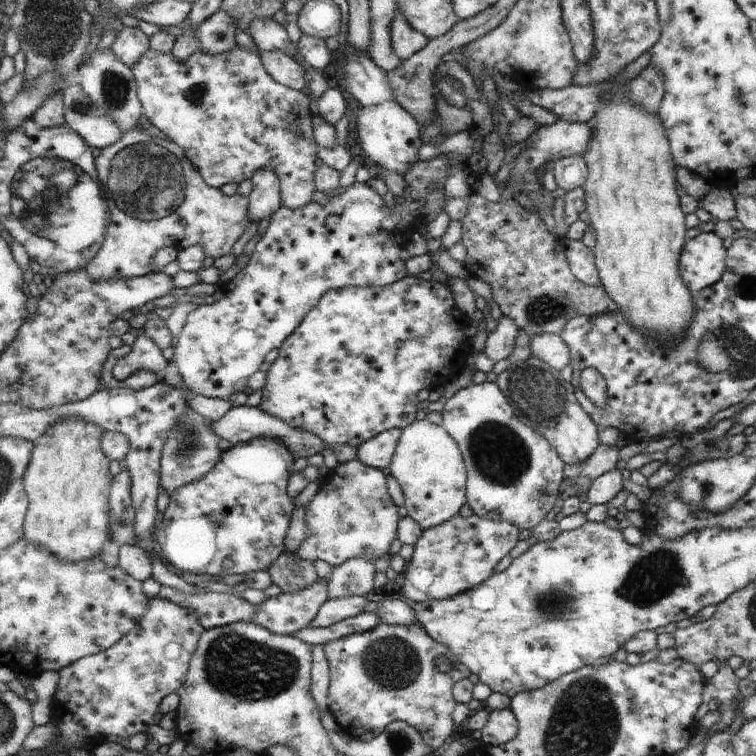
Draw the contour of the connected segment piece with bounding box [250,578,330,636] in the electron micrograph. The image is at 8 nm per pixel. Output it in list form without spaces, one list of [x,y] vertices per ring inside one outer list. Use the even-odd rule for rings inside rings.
[[[318,578],[316,583],[306,589],[292,593],[282,592],[276,597],[269,597],[264,602],[255,605],[255,614],[250,621],[278,635],[295,634],[298,630],[309,627],[314,621],[320,608],[330,599],[329,591],[330,580]]]

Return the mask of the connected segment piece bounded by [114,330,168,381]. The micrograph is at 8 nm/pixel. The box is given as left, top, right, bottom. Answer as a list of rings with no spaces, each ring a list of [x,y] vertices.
[[[142,330],[138,333],[140,335],[133,343],[133,350],[114,368],[114,375],[120,381],[141,371],[163,374],[167,368],[168,360],[165,360],[163,350],[149,336],[145,336]]]

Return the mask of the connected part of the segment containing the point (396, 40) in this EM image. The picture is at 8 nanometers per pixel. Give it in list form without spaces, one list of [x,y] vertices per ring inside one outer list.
[[[396,11],[392,24],[392,45],[403,62],[421,52],[429,41],[429,38],[407,22],[401,11]]]

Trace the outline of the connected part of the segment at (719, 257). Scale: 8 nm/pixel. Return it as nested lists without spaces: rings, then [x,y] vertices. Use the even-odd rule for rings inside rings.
[[[713,232],[700,233],[684,242],[678,258],[678,275],[690,293],[699,292],[720,279],[725,249]]]

